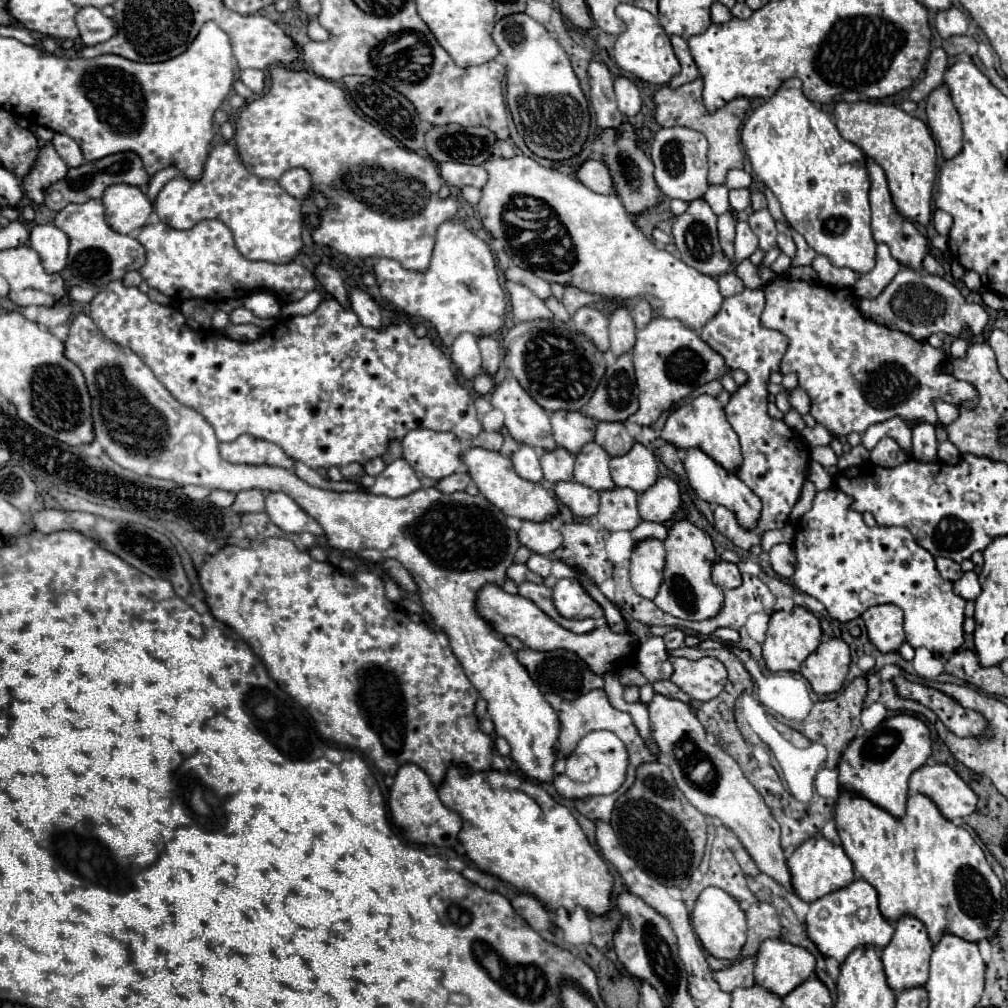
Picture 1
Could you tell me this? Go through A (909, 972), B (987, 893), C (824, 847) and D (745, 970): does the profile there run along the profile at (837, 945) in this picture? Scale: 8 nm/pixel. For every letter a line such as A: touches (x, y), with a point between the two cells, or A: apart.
A: touches (890, 938)
B: touches (877, 900)
C: touches (834, 891)
D: apart

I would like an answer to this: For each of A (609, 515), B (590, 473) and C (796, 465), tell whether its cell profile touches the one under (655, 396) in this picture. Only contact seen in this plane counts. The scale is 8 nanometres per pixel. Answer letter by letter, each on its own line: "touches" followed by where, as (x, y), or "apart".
A: apart
B: apart
C: touches (716, 351)

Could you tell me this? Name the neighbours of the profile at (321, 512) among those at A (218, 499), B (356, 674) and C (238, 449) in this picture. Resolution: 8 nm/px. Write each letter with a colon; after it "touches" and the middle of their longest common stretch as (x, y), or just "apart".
A: touches (224, 489)
B: touches (459, 662)
C: touches (255, 465)

